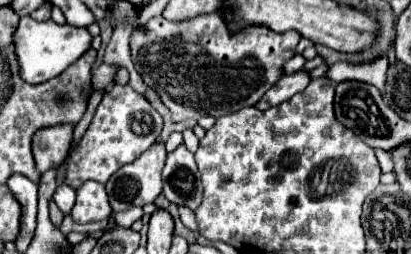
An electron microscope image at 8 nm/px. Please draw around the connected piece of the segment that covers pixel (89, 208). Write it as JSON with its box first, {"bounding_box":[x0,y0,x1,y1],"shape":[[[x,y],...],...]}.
{"bounding_box":[71,181,113,223],"shape":[[[87,181],[75,189],[77,201],[71,209],[71,217],[75,223],[95,223],[107,219],[113,211],[107,199],[107,191],[103,183]]]}

